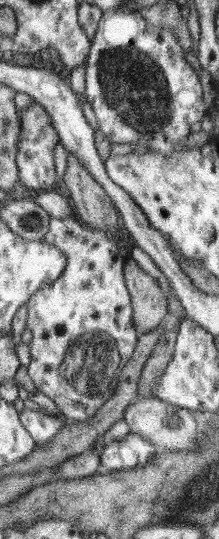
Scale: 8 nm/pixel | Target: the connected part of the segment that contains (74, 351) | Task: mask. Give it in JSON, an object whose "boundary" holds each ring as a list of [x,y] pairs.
{"boundary":[[[52,218],[50,221],[49,233],[44,237],[45,241],[53,244],[57,249],[61,250],[63,254],[67,256],[67,267],[63,275],[56,279],[54,282],[47,283],[43,286],[43,289],[35,292],[33,298],[31,298],[27,303],[28,317],[27,317],[27,329],[29,329],[33,335],[30,343],[30,354],[31,361],[28,367],[28,375],[30,379],[34,382],[34,385],[39,391],[47,394],[61,410],[62,417],[64,417],[68,422],[87,422],[89,418],[95,417],[95,414],[99,413],[99,410],[103,409],[109,398],[113,394],[113,389],[119,384],[119,378],[121,378],[121,372],[127,366],[127,360],[135,348],[135,342],[137,342],[137,329],[135,329],[134,323],[134,311],[131,304],[131,299],[129,293],[127,293],[127,281],[125,281],[125,264],[127,257],[123,257],[123,249],[119,249],[117,241],[114,241],[112,235],[104,230],[93,230],[83,223],[74,218]]]}

